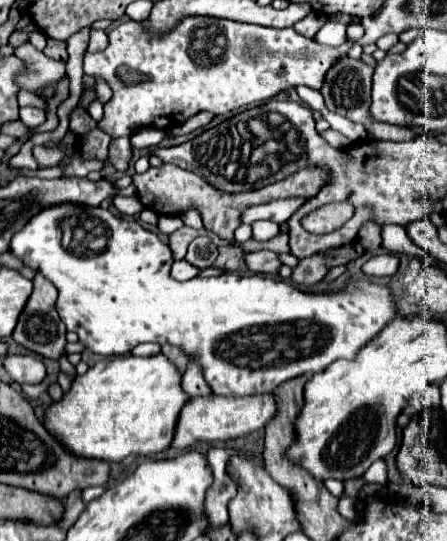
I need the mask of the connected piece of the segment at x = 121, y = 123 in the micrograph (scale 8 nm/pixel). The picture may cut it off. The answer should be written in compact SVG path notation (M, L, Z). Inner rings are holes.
M188 18L180 24L180 30L174 30L164 38L164 42L156 42L156 38L144 38L140 30L136 30L136 22L128 20L118 24L110 32L110 46L102 52L90 54L86 52L84 58L84 72L88 76L102 76L108 86L112 88L112 98L104 106L104 118L98 122L98 128L110 134L112 138L118 136L132 136L138 128L176 128L182 126L190 116L208 110L218 114L226 114L238 110L242 106L250 106L256 102L266 102L274 98L278 92L296 88L296 86L310 86L320 88L324 82L324 74L328 66L332 66L334 58L344 56L350 48L350 42L342 44L340 48L328 48L316 44L312 38L300 36L294 28L266 28L254 24L238 24L218 18ZM130 66L138 72L146 72L150 80L140 82L136 86L126 86L118 80L116 68Z

